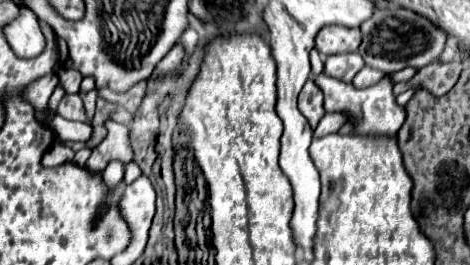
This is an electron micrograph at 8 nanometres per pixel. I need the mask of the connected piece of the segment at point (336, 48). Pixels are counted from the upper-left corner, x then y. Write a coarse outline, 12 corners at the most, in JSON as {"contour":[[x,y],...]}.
{"contour":[[325,26],[315,48],[325,56],[355,52],[361,30]]}

